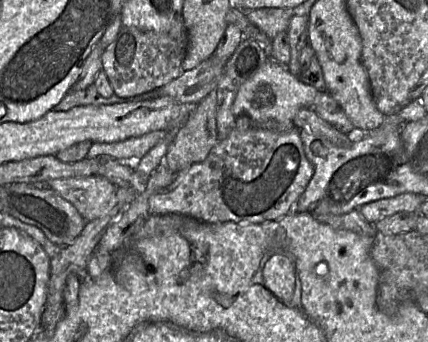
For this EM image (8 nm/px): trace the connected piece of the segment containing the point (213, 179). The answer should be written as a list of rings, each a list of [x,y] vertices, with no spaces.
[[[296,127],[285,132],[255,128],[239,131],[234,128],[225,139],[216,143],[203,162],[177,173],[169,186],[151,195],[149,212],[151,215],[180,214],[212,224],[276,220],[294,211],[313,173],[314,167],[305,155],[300,130]]]

